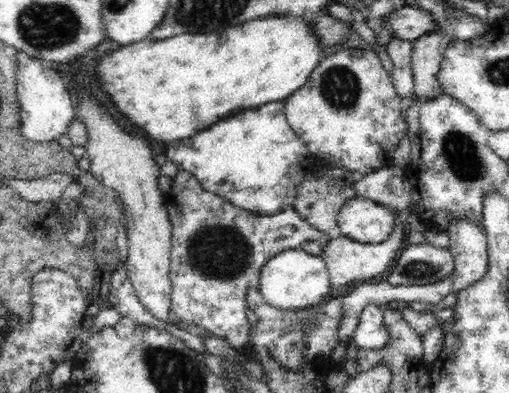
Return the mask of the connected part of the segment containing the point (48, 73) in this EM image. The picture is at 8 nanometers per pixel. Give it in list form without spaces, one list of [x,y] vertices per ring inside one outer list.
[[[18,51],[16,54],[16,89],[21,103],[20,128],[25,139],[30,141],[58,140],[75,118],[76,108],[73,106],[71,90],[67,90],[67,81],[53,68],[45,68],[45,64],[37,57]]]

